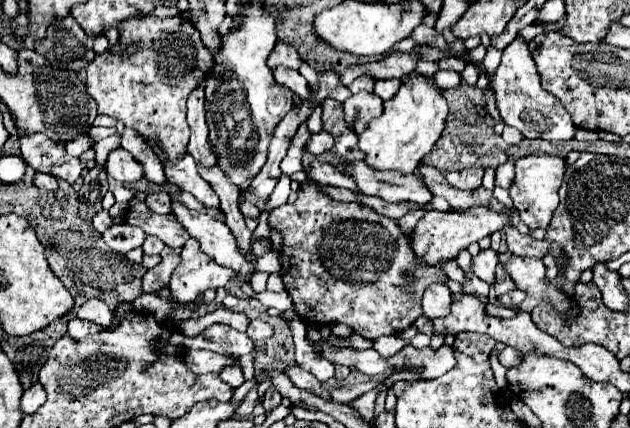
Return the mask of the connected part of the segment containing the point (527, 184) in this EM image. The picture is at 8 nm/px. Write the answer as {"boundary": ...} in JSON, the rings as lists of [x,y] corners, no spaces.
{"boundary":[[[527,155],[515,161],[515,181],[509,189],[509,195],[513,199],[513,205],[519,209],[521,221],[529,229],[537,229],[537,227],[547,229],[551,215],[559,205],[557,191],[561,187],[563,173],[565,173],[565,159],[557,155]]]}

